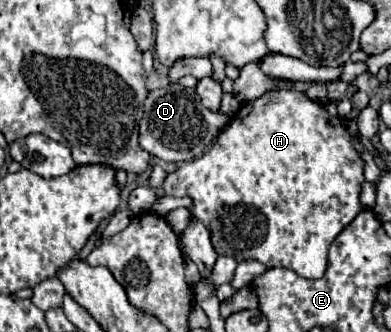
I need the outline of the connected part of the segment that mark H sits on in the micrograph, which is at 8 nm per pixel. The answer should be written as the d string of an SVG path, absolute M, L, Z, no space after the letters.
M275 88L275 90L265 92L263 96L251 100L251 102L243 104L239 108L239 112L233 116L233 120L227 124L227 128L217 136L217 140L209 152L205 152L197 160L185 162L181 168L167 174L167 178L163 182L163 190L167 196L177 196L177 198L189 196L193 200L193 204L189 208L191 218L195 218L207 226L207 230L211 232L211 242L213 242L217 254L233 256L237 262L259 260L267 268L281 266L281 268L293 270L295 274L299 274L303 278L321 278L325 274L325 268L327 268L327 250L329 250L331 242L363 210L363 206L359 202L359 190L361 190L363 180L365 180L365 176L363 176L361 158L357 156L357 152L351 146L351 136L349 136L345 124L341 122L341 118L331 116L323 104L311 100L305 92L299 92L293 88Z

